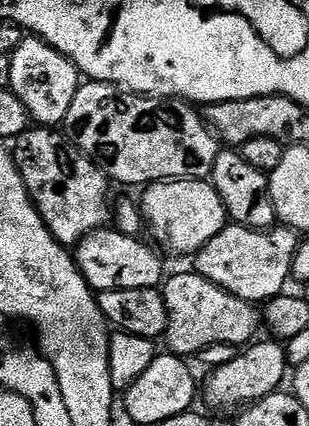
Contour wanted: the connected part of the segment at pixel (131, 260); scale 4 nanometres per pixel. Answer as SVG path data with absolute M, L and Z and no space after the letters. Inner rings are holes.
M113 227L96 229L93 233L89 233L87 237L82 238L76 246L78 269L84 275L84 279L89 283L90 288L95 291L104 289L158 289L164 281L162 261L153 253L155 250L149 244L146 246L144 242L145 240L137 237L129 237L119 233Z

